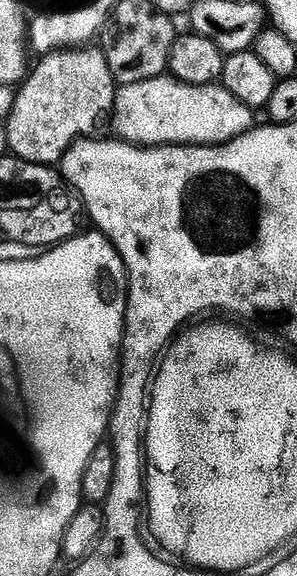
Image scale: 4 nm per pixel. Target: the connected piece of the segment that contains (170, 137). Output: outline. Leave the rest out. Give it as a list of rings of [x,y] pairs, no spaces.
[[[171,75],[146,79],[142,83],[122,85],[116,91],[116,108],[111,114],[110,122],[116,128],[115,136],[130,145],[155,147],[157,145],[223,145],[225,141],[232,141],[235,137],[253,128],[253,110],[249,109],[223,84],[215,85],[187,85],[177,81]]]

